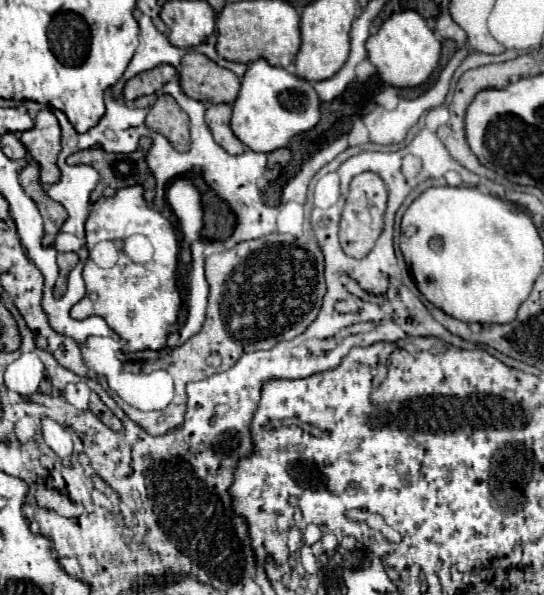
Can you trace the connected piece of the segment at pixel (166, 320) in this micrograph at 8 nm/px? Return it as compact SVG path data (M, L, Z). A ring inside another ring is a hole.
M140 185L124 187L114 197L100 197L86 219L86 245L94 247L98 241L112 241L122 249L122 239L142 233L150 237L154 245L154 257L146 265L134 265L130 261L120 261L114 269L100 269L94 261L84 265L86 297L78 301L70 315L74 319L86 319L90 315L100 315L110 329L114 329L124 341L126 353L144 349L164 349L168 329L174 325L180 309L180 293L176 289L176 261L178 261L178 241L174 235L172 221L162 217L158 211L150 209L144 201L144 191Z

